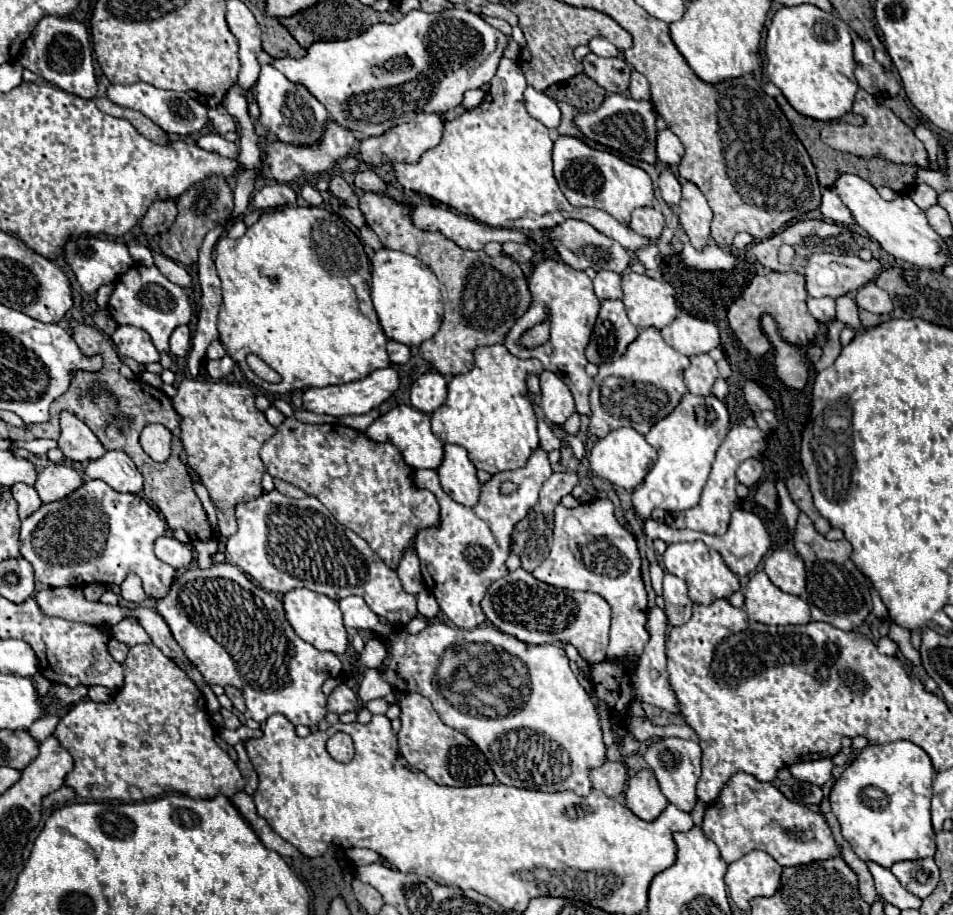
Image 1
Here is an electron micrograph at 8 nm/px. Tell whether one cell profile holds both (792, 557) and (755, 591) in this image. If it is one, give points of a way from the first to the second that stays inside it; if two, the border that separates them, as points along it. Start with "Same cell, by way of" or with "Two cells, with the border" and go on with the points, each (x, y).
Two cells, with the border (763, 571), (766, 572), (768, 578), (770, 578), (770, 582), (772, 582), (774, 586), (780, 588), (782, 592), (793, 594), (794, 596), (804, 597)

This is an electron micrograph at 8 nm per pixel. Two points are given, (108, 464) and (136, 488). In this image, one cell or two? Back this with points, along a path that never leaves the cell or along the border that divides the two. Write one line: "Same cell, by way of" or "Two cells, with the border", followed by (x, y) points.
Same cell, by way of (121, 475)

